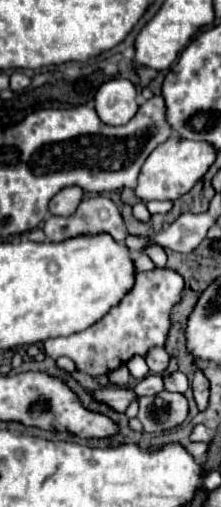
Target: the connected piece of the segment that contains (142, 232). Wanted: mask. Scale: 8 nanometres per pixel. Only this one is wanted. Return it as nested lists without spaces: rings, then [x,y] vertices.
[[[124,206],[122,208],[122,216],[124,216],[124,222],[126,222],[126,228],[128,228],[128,234],[132,236],[144,236],[144,238],[150,238],[152,236],[152,222],[148,224],[142,224],[138,222],[134,216],[132,216],[132,208],[130,206]]]

